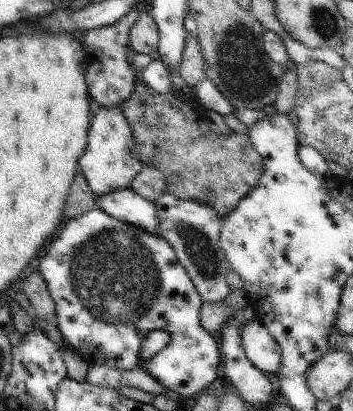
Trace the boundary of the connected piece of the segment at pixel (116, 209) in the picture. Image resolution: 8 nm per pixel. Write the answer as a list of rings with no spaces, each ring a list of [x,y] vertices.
[[[131,188],[99,196],[96,199],[96,206],[121,221],[145,228],[145,232],[158,234],[159,218],[155,203],[139,196]]]

